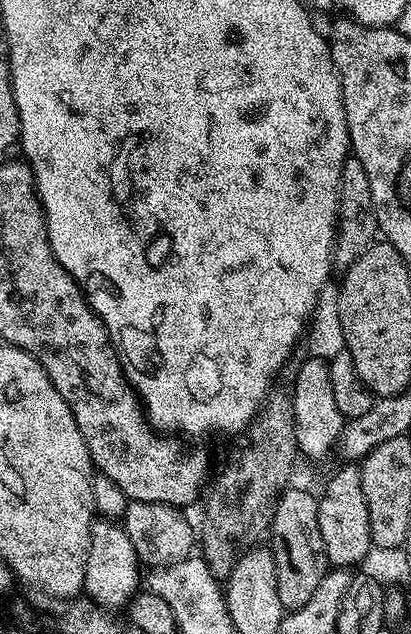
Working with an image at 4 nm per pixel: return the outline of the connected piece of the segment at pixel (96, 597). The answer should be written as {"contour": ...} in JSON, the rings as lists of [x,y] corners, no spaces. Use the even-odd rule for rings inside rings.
{"contour":[[[95,520],[91,523],[91,543],[87,549],[83,590],[96,606],[108,611],[126,607],[132,594],[141,586],[141,563],[135,555],[126,530],[115,520]]]}

